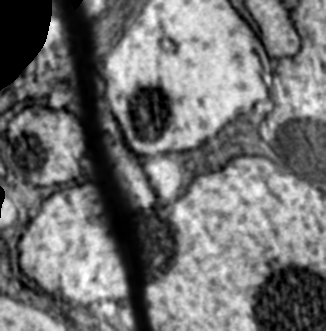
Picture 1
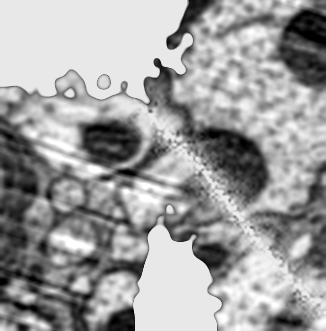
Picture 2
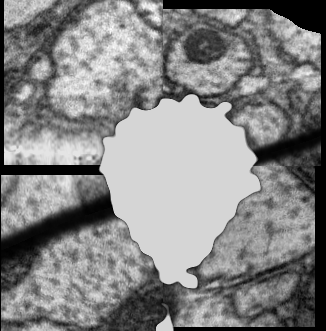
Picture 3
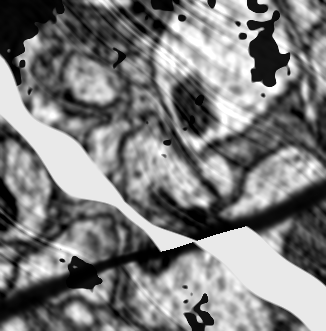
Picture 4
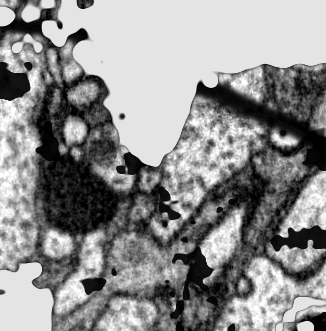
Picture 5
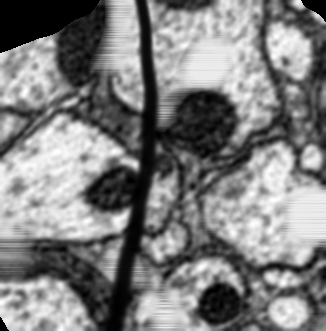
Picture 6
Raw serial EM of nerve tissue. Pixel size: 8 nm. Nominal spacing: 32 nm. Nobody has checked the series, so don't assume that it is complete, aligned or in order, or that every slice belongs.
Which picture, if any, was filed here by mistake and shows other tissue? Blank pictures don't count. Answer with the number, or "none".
5

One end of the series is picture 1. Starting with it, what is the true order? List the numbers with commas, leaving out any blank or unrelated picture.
1, 2, 3, 4, 6

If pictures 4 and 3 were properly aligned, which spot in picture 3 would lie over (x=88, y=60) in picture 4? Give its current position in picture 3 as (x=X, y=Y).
(x=281, y=134)

